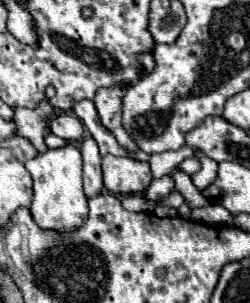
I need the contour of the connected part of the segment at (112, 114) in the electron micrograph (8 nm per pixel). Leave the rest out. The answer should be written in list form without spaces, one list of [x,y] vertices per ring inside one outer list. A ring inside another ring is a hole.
[[[101,88],[95,96],[95,108],[99,112],[99,118],[101,118],[101,124],[115,134],[115,138],[119,140],[121,146],[129,148],[129,150],[137,150],[135,142],[131,140],[131,136],[125,132],[123,124],[121,124],[121,100],[125,96],[127,88]]]

